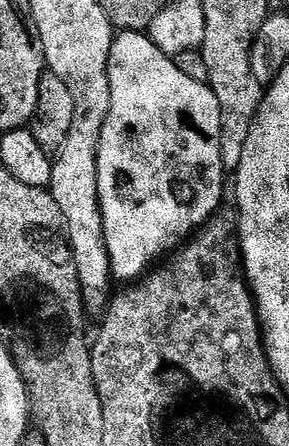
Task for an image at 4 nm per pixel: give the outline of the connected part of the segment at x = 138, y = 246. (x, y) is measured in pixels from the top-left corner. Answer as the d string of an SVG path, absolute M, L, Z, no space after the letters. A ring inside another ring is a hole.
M119 31L114 34L107 74L111 88L111 102L109 103L109 115L105 119L105 127L99 136L99 158L97 159L97 185L99 187L103 226L105 227L103 238L105 239L105 247L109 251L112 278L116 282L123 281L119 283L131 283L144 276L164 255L170 254L172 250L182 245L214 213L219 212L224 204L223 176L225 176L225 170L221 159L221 103L217 103L217 95L213 92L211 86L206 85L204 89L199 89L199 125L191 125L191 129L199 129L199 133L183 133L183 137L191 137L191 141L147 141L147 137L167 137L167 101L171 101L171 89L179 89L179 93L187 93L187 97L195 97L195 81L189 79L189 75L185 75L185 71L178 69L174 60L159 50L146 32L128 33ZM159 109L163 109L163 125L159 125ZM115 117L119 117L119 121L123 121L123 117L127 117L127 121L131 121L131 117L135 117L135 121L155 121L155 125L159 125L159 129L163 129L163 133L135 133L135 129L123 129L123 125L115 125Z

